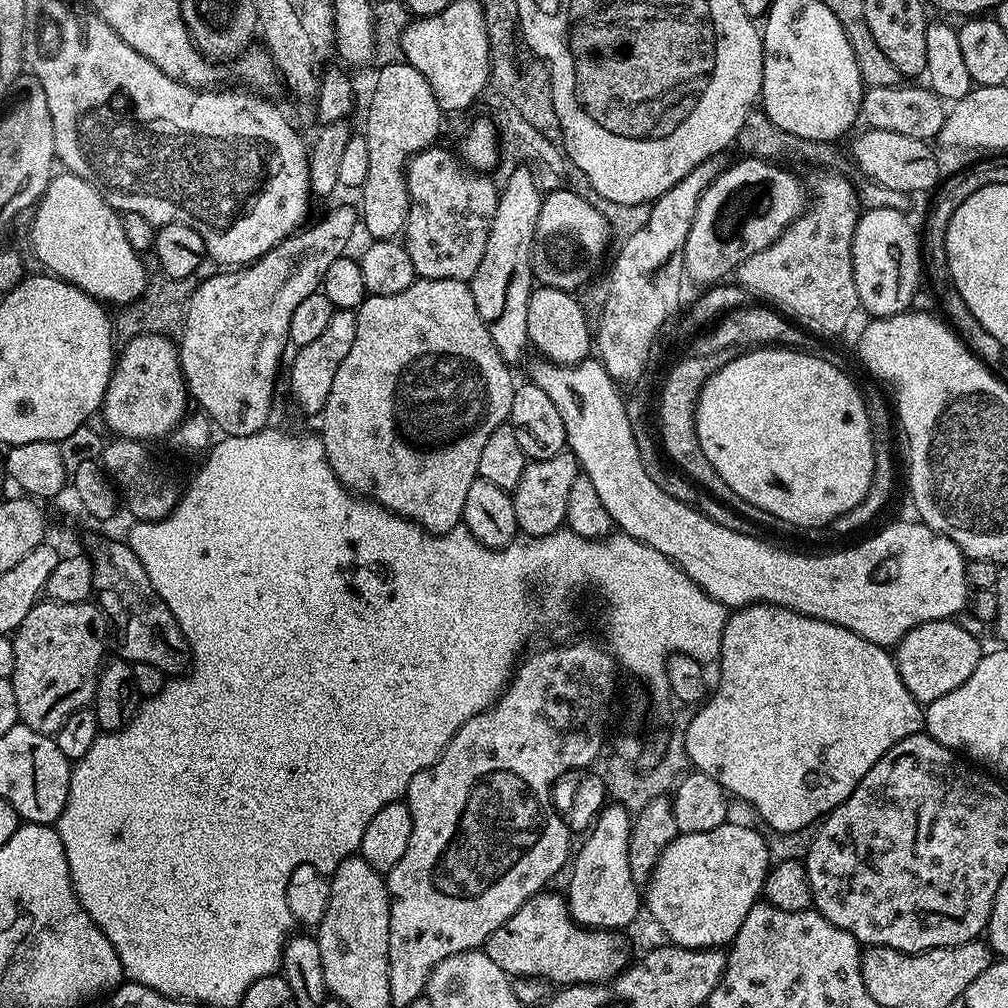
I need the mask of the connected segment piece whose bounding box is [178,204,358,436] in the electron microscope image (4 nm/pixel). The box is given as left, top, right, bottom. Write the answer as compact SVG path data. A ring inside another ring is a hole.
M344 204L341 208L336 208L333 212L328 212L317 224L309 223L301 227L299 231L287 238L281 244L275 244L265 256L259 256L247 266L237 267L235 270L220 270L217 276L212 276L209 280L204 280L199 285L193 287L192 295L188 298L188 309L184 311L184 326L178 336L178 347L180 349L180 365L184 380L188 384L188 394L193 401L200 403L199 411L204 413L217 429L221 428L224 436L245 436L260 432L263 428L269 427L272 416L272 399L276 396L276 375L280 372L280 359L284 356L284 347L289 347L290 341L288 331L290 330L290 318L294 314L294 309L302 302L302 298L307 298L309 294L321 291L326 270L339 256L345 255L349 251L348 243L352 240L356 228L358 232L358 212L355 207Z

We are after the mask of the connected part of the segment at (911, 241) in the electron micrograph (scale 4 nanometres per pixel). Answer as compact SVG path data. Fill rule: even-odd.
M870 209L861 215L860 221L856 224L854 230L854 242L852 243L852 261L854 262L854 286L858 290L858 298L860 299L859 307L864 308L869 313L867 314L872 318L879 318L881 316L893 316L899 312L906 312L911 309L911 299L914 296L916 289L919 289L922 284L922 240L916 232L912 229L912 224L908 221L909 217L905 213L899 212L894 209Z

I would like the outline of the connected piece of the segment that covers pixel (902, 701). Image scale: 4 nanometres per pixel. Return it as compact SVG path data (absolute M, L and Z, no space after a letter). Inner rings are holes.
M750 604L746 608L735 609L729 615L724 633L722 646L718 657L720 664L720 685L715 685L714 691L695 709L696 720L683 729L684 745L691 767L697 772L710 774L714 782L722 785L729 797L745 800L762 819L765 825L774 830L793 832L815 825L817 821L835 810L866 778L866 774L902 738L917 735L924 728L925 709L906 690L902 678L896 669L893 653L887 647L870 642L850 630L837 624L822 622L818 618L810 618L806 614L798 614L789 608L780 608L776 604Z

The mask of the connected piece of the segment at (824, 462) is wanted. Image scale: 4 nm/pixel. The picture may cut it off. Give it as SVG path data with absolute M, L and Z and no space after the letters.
M755 348L741 356L734 357L718 371L711 373L704 383L703 391L696 402L696 433L702 446L702 454L706 454L706 462L714 466L718 478L734 490L738 498L758 506L758 510L766 510L773 521L781 520L784 524L797 524L800 528L820 528L823 524L831 525L839 515L854 509L870 490L874 474L874 446L872 445L872 427L868 421L868 411L864 405L861 389L839 368L831 364L824 356L811 356L805 352L793 352L791 348Z

